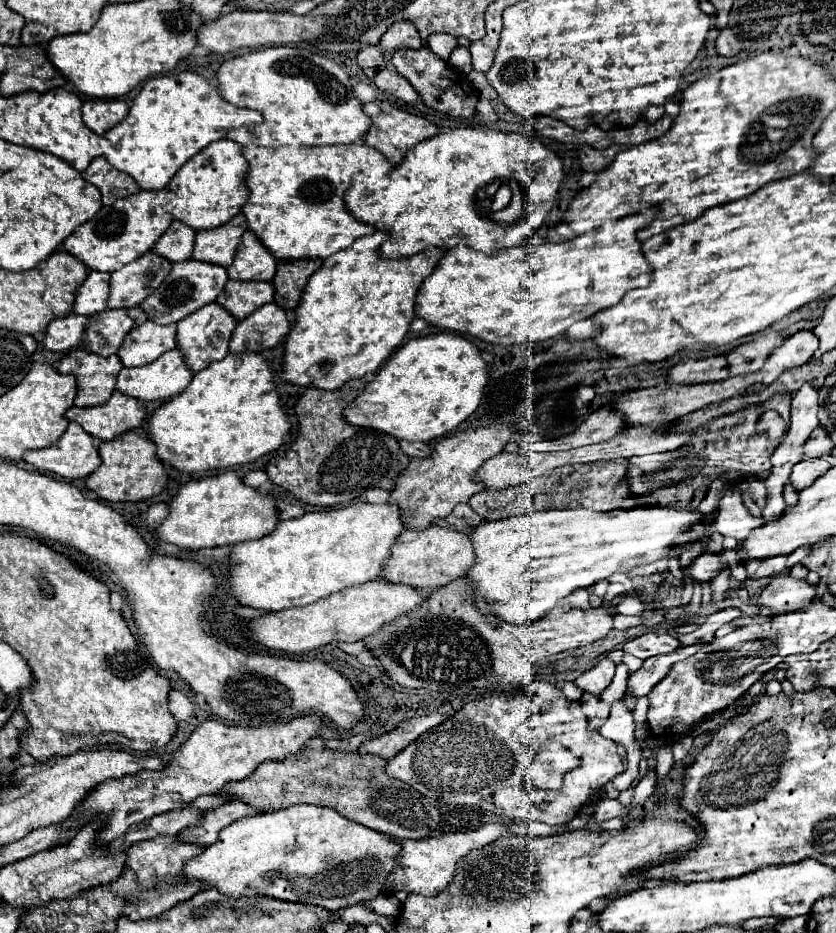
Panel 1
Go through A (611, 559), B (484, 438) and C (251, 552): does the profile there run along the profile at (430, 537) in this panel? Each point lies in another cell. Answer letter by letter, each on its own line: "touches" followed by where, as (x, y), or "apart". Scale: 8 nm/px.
A: touches (474, 552)
B: touches (419, 529)
C: touches (390, 552)

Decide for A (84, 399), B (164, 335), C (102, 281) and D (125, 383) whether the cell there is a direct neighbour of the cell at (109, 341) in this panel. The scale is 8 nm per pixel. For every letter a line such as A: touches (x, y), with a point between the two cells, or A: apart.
A: touches (96, 352)
B: touches (129, 332)
C: touches (99, 312)
D: apart

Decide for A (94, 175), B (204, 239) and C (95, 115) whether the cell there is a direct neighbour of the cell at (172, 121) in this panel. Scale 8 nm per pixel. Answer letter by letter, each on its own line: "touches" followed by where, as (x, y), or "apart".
A: touches (123, 172)
B: apart
C: touches (118, 123)

